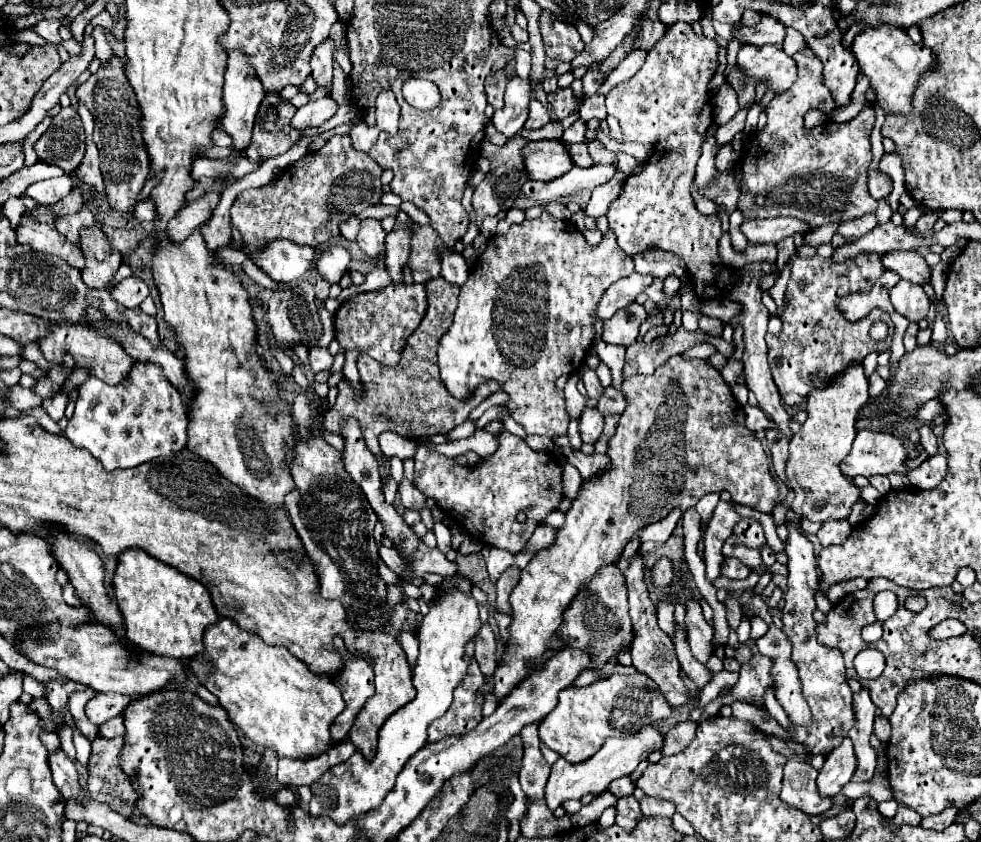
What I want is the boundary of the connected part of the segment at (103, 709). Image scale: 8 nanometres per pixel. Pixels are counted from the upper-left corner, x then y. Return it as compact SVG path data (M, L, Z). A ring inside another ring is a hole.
M98 693L94 699L86 703L86 715L88 719L98 727L104 721L122 715L122 711L128 707L132 699L128 695L110 695L110 693Z

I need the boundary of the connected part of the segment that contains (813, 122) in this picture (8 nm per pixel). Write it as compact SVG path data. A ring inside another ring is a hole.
M808 111L806 117L804 117L804 125L806 125L808 129L812 129L812 127L816 127L816 125L824 125L826 121L828 121L828 115L824 115L822 111Z

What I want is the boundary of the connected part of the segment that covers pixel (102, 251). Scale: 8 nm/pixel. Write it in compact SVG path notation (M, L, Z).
M100 225L86 227L86 231L82 231L80 249L86 259L86 269L82 271L84 283L88 287L104 289L122 265L122 255L108 243Z

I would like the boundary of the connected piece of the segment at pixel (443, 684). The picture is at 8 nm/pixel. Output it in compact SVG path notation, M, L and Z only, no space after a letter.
M450 579L444 581L442 599L432 603L418 629L420 655L412 677L412 683L418 691L416 699L392 713L392 717L382 725L374 761L368 763L360 753L354 753L346 763L334 765L318 781L312 783L310 815L328 815L338 825L344 825L348 819L382 805L382 799L394 787L394 781L406 765L406 759L410 759L428 743L428 725L448 711L452 703L452 691L464 679L468 669L468 665L462 661L464 645L476 635L480 625L478 603L472 601L472 597L468 597L464 591L454 591L454 583L450 583Z

